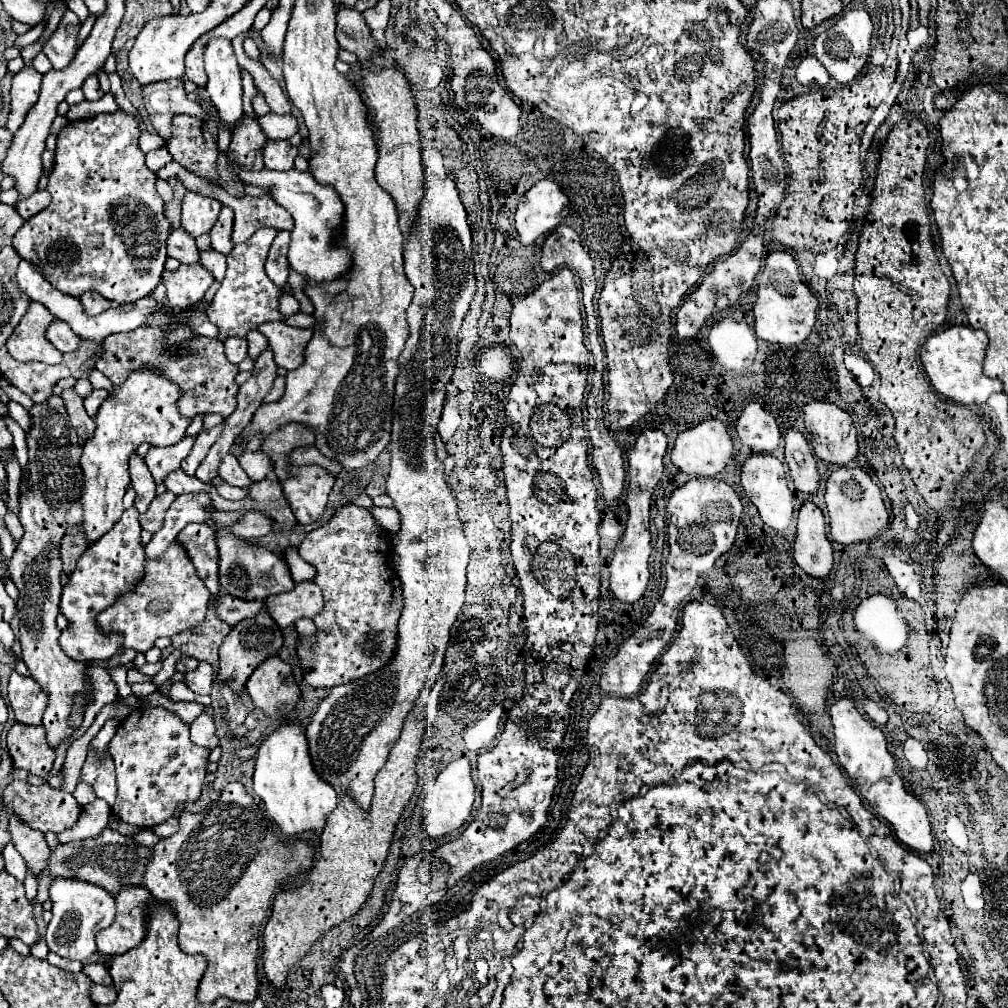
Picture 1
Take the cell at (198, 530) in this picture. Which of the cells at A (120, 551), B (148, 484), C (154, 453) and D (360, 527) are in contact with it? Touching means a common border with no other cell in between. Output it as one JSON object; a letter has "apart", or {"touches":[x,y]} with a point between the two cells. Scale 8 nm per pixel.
{"A":"apart","B":"apart","C":"apart","D":"apart"}

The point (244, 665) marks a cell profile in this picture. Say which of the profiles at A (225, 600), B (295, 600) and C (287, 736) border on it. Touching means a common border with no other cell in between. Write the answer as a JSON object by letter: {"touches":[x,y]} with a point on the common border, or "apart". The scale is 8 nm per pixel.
{"A":{"touches":[249,618]},"B":{"touches":[273,619]},"C":"apart"}

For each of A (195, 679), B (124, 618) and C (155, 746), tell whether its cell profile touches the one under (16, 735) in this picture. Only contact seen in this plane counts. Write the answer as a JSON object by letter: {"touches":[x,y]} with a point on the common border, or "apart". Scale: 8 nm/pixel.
{"A":"apart","B":"apart","C":"apart"}

